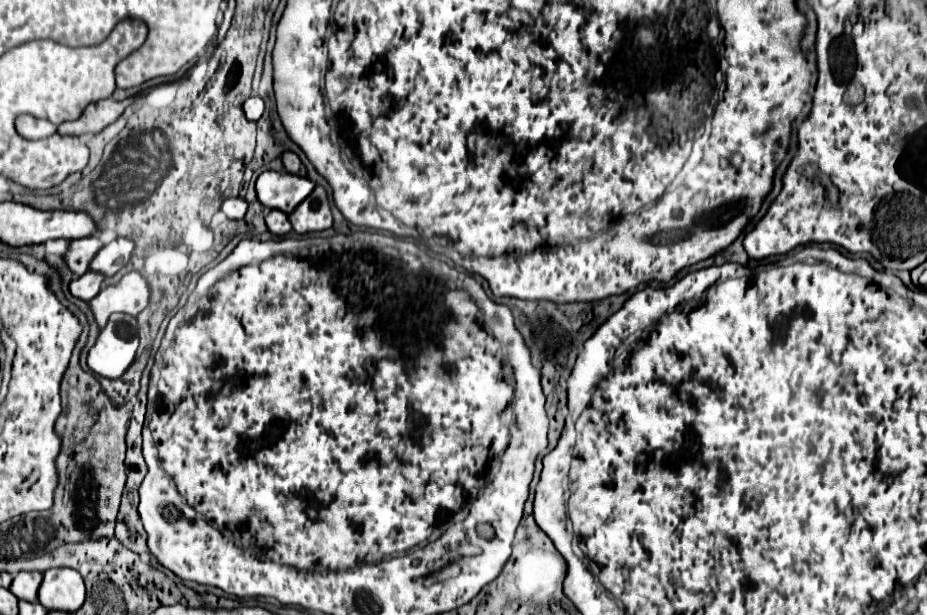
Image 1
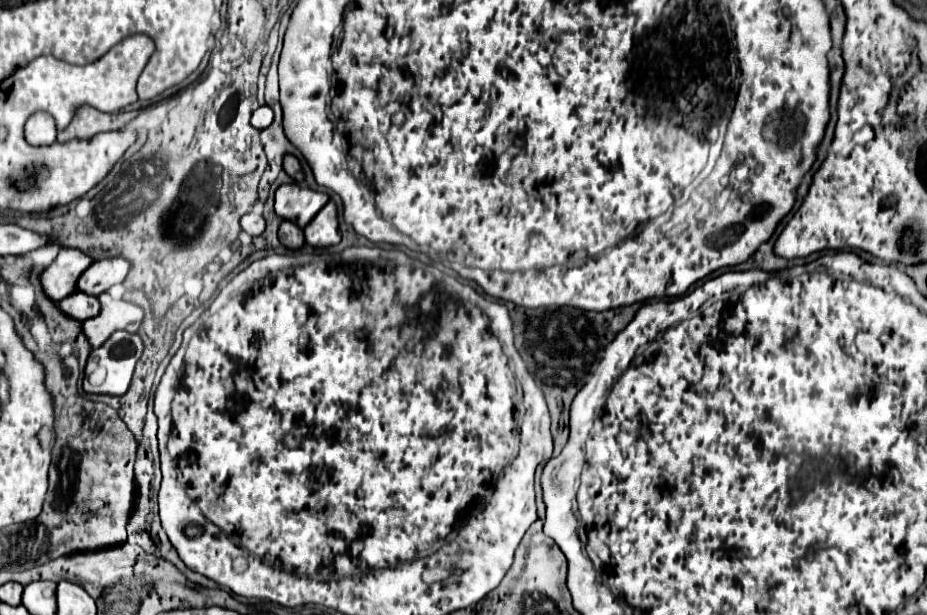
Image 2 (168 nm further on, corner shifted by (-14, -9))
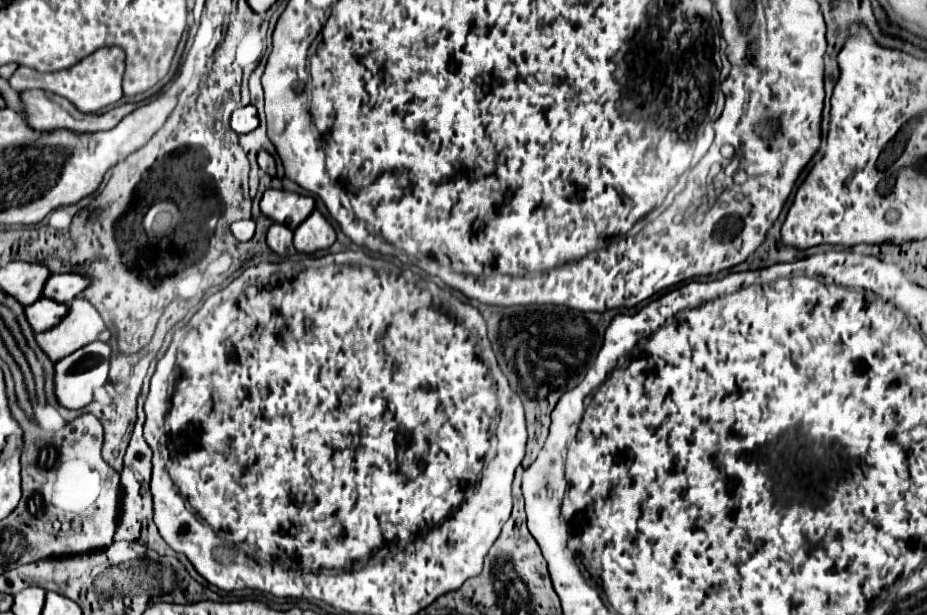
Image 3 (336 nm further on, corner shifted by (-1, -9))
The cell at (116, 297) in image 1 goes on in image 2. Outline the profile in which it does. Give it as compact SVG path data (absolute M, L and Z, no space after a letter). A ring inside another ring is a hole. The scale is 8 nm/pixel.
M101 293L97 299L101 303L99 315L83 321L83 325L81 325L83 335L87 337L87 341L93 349L103 345L115 331L137 333L139 323L143 319L141 307L127 303L123 299L119 299L119 301L111 299L107 293Z

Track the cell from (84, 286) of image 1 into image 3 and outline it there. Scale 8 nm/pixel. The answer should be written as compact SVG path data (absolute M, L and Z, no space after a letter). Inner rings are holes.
M40 297L34 305L28 305L24 311L26 311L26 317L28 317L32 329L36 333L42 333L42 331L48 331L54 325L58 325L58 321L62 321L62 317L66 317L66 311L70 311L70 309L64 303L50 301L48 297Z

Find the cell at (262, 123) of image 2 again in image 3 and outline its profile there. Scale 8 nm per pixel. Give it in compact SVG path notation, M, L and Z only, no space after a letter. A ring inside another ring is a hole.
M246 105L246 107L240 107L232 113L232 119L230 119L230 125L232 129L238 133L238 135L244 135L244 133L250 133L258 127L258 113L256 113L256 107L254 105Z

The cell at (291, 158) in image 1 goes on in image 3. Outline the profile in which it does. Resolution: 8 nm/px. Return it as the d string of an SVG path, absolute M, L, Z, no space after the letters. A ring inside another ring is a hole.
M260 151L260 153L258 153L258 165L260 165L260 169L262 169L264 173L276 177L276 161L274 161L274 157L272 157L270 153Z

